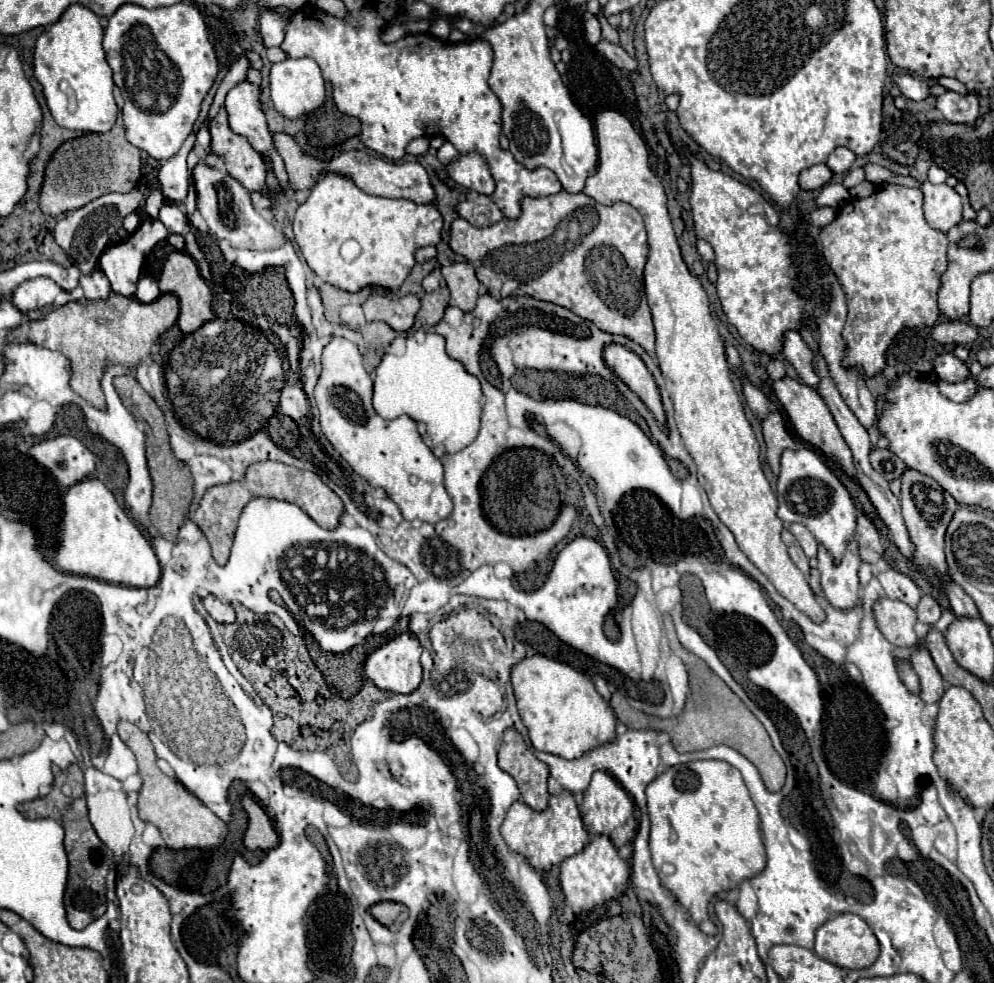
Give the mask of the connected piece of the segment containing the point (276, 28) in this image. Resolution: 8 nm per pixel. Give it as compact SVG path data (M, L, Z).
M265 10L261 12L261 28L259 28L259 34L263 38L263 44L265 48L271 48L271 46L281 46L283 42L283 36L285 36L285 26L287 26L287 18L281 18L279 14L271 12L271 10Z

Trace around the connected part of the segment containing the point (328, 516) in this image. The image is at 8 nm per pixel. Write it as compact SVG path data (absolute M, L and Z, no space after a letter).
M271 460L257 462L257 464L249 466L243 480L209 488L205 492L197 512L191 516L191 520L205 532L205 536L211 544L211 550L213 550L213 558L219 566L227 564L227 560L229 560L229 550L231 550L233 536L235 536L235 530L237 530L237 522L239 522L243 508L247 506L249 500L253 500L257 496L297 504L309 518L313 518L325 530L335 530L341 514L345 512L341 498L329 486L325 486L323 480L315 472L299 470L299 468L287 466L283 462L271 462Z

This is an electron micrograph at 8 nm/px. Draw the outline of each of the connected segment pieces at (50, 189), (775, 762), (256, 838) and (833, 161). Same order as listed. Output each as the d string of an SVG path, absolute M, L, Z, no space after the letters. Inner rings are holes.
M117 118L115 126L103 134L83 134L65 142L53 154L45 170L45 182L39 194L39 206L43 214L59 216L69 210L83 208L91 200L97 200L109 192L131 192L141 178L141 152L127 142L123 132L123 120Z
M663 616L663 620L665 620L665 634L669 638L671 650L685 662L685 666L689 670L691 694L687 698L687 704L677 718L655 718L655 716L647 716L643 712L637 712L635 708L629 706L625 696L615 692L611 696L609 704L611 704L617 720L623 722L627 728L635 728L635 730L649 730L651 728L651 730L667 732L671 736L671 742L673 742L677 752L709 750L717 744L731 746L733 750L737 750L739 754L743 754L747 760L751 760L755 764L755 768L761 772L761 778L763 778L769 792L779 792L785 784L785 764L783 764L781 756L775 752L775 748L771 746L771 738L767 736L763 724L759 724L759 720L751 714L751 710L727 688L727 684L723 684L723 680L719 680L719 676L715 676L707 668L707 664L703 664L697 656L691 656L689 652L683 652L683 648L679 648L679 640L675 636L671 616Z
M249 796L243 797L242 805L248 815L248 827L244 835L244 845L249 850L275 848L275 844L279 842L279 836L277 836L277 832L275 832L275 828L271 824L269 816L265 814L264 807Z
M837 148L837 150L831 152L831 156L827 158L827 166L829 166L835 174L845 174L845 172L849 172L853 160L855 160L855 154L853 154L849 148Z

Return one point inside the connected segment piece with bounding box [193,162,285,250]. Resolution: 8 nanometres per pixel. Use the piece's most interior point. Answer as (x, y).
(225, 205)

